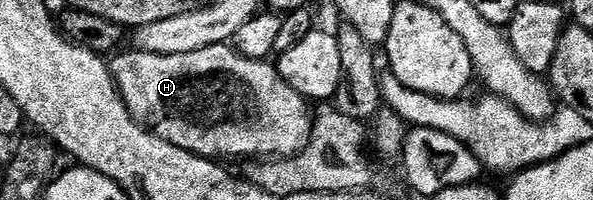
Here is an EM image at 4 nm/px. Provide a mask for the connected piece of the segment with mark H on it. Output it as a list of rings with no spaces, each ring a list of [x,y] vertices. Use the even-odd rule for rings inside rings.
[[[232,45],[173,55],[142,53],[135,49],[120,54],[111,56],[110,70],[132,120],[178,149],[213,161],[260,161],[265,157],[296,155],[308,143],[314,118],[313,112],[308,112],[309,100],[290,89],[279,70],[273,64],[271,67],[271,62],[247,59]]]

